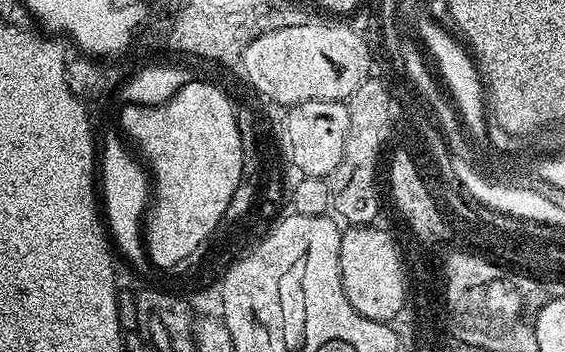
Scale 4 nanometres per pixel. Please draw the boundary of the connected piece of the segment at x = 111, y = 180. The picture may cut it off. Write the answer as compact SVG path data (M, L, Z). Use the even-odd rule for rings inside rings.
M117 133L114 134L108 135L100 148L98 188L102 214L117 253L122 254L138 275L144 276L152 270L152 263L143 244L143 221L150 202L150 178L145 167L141 163L139 165L124 148L123 139Z

